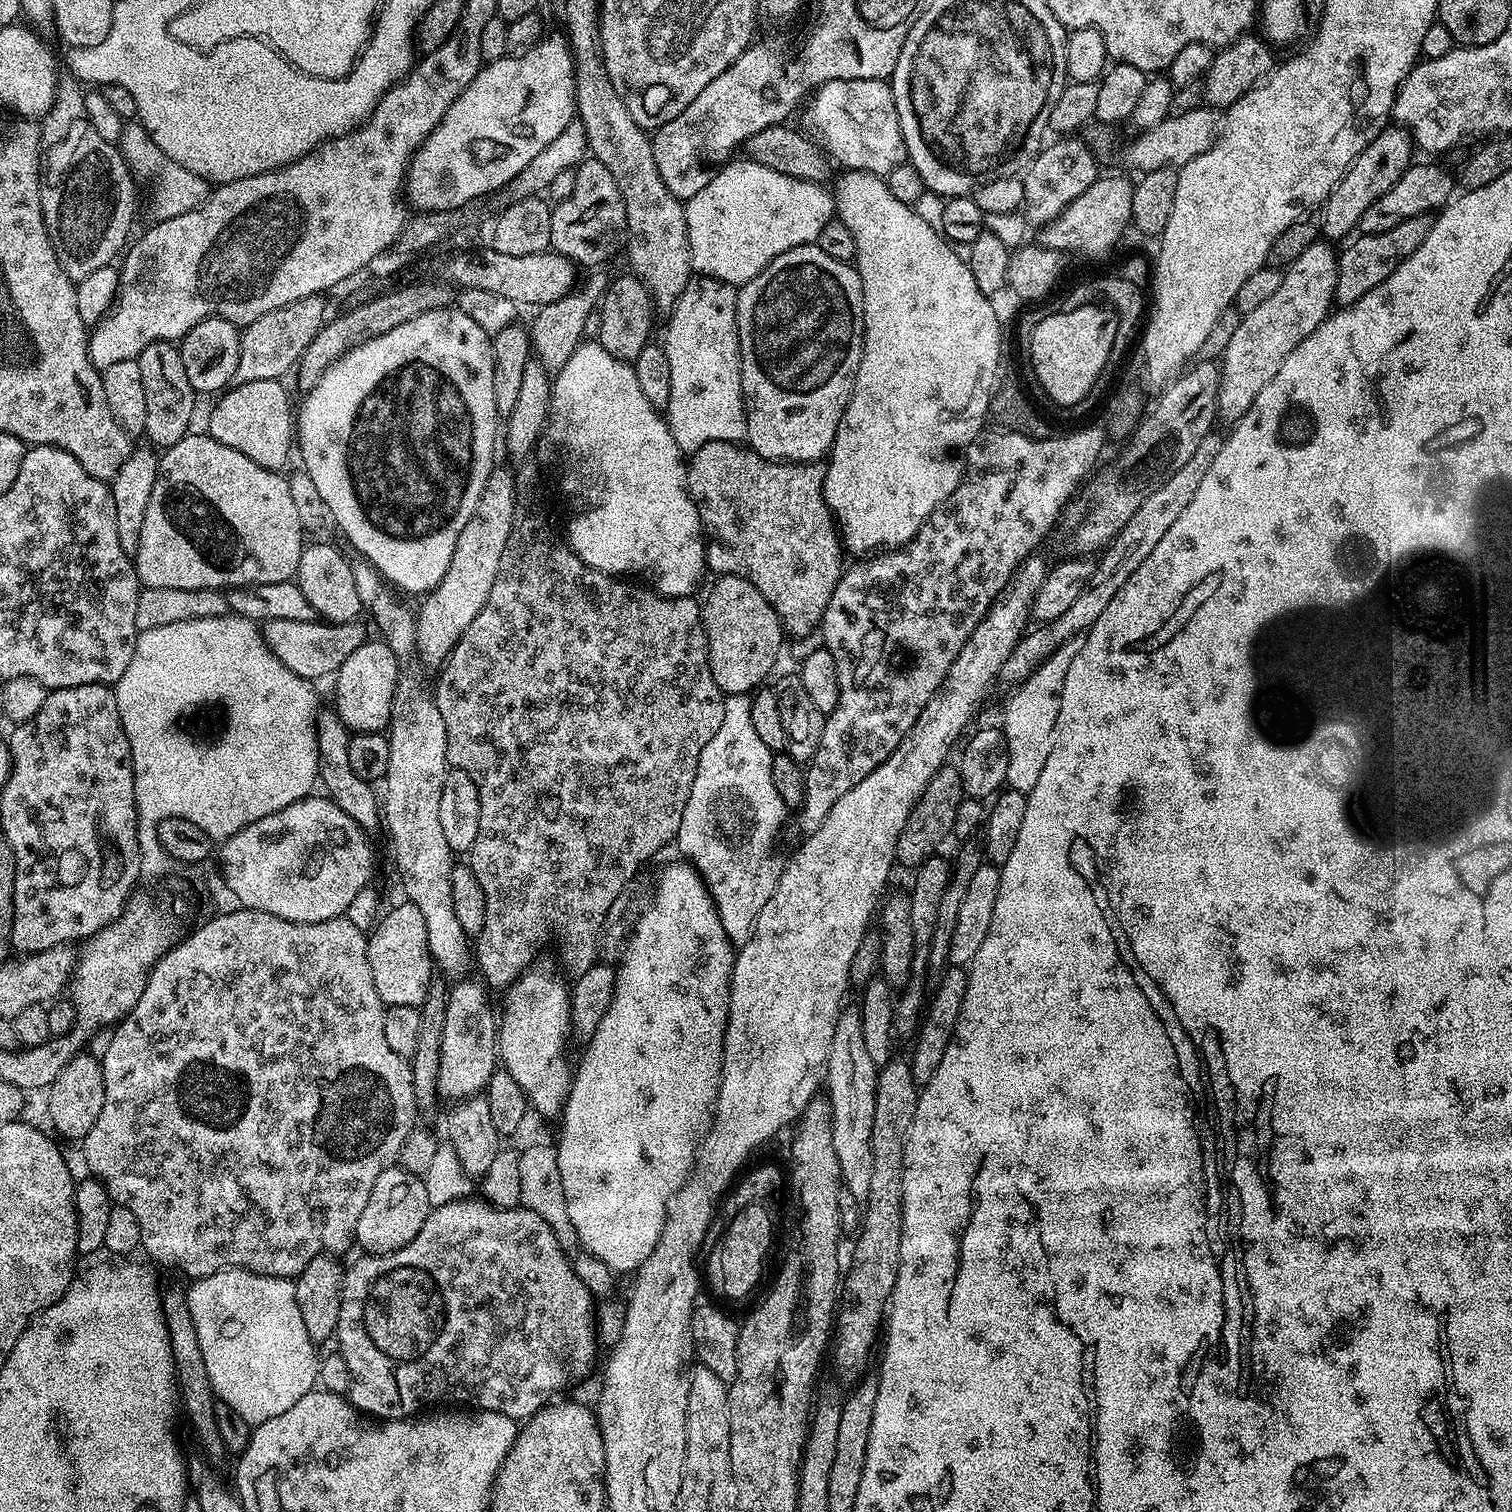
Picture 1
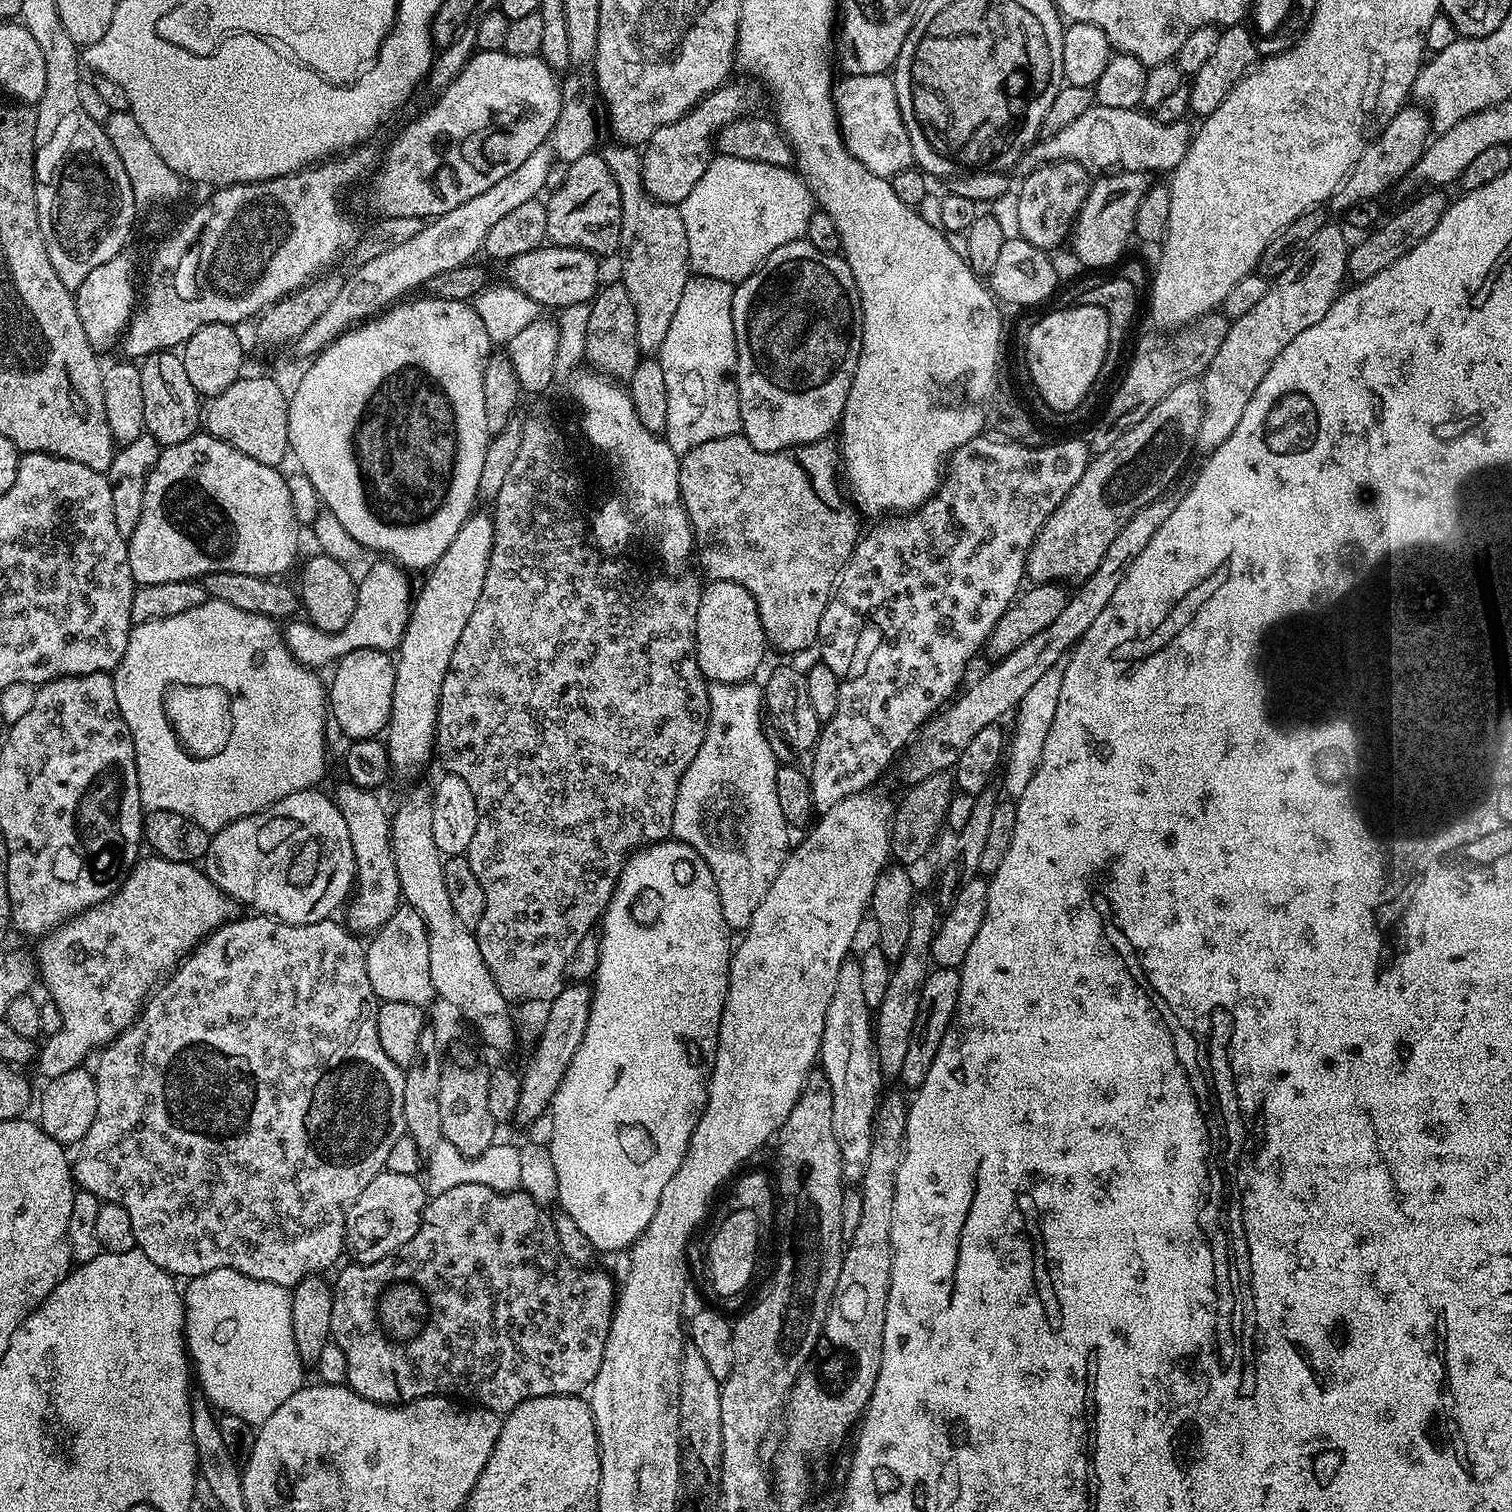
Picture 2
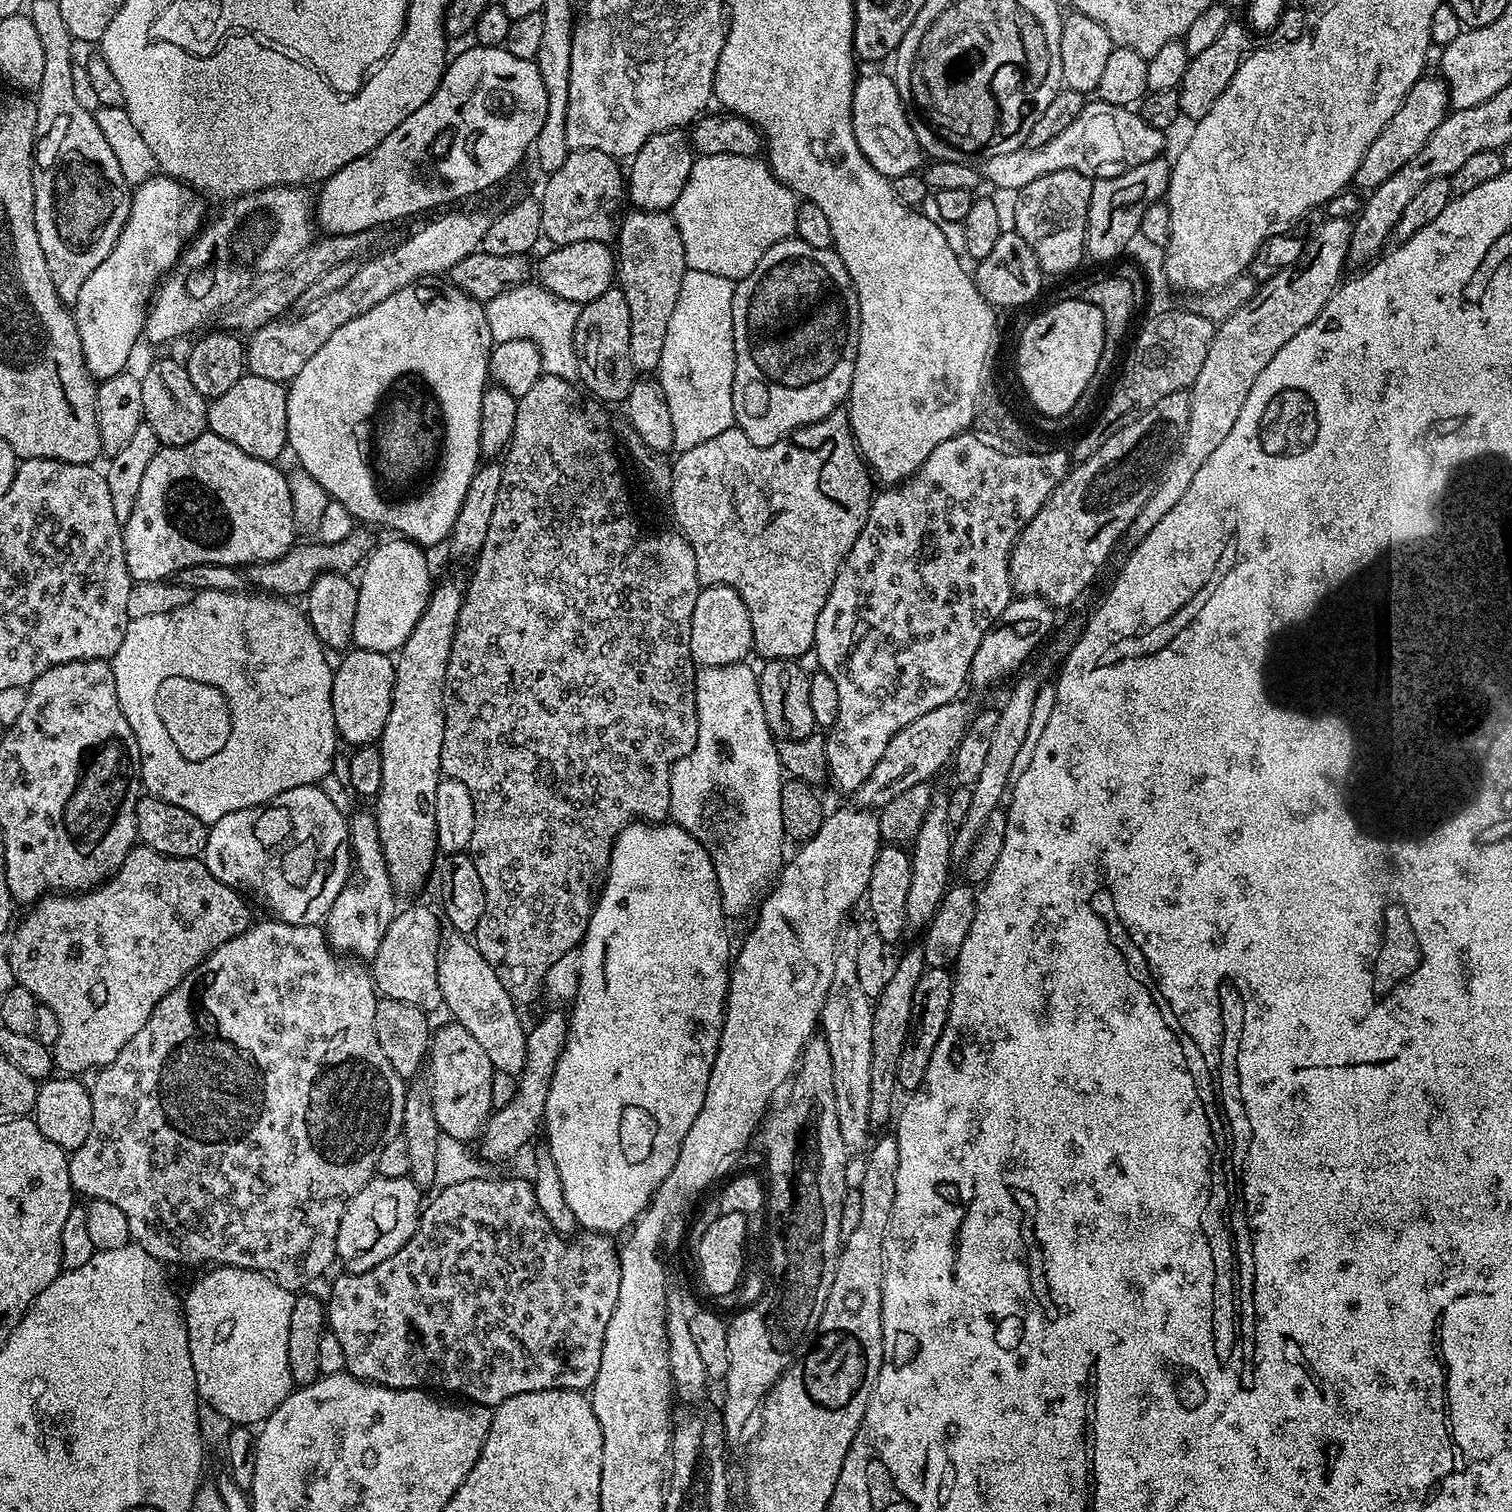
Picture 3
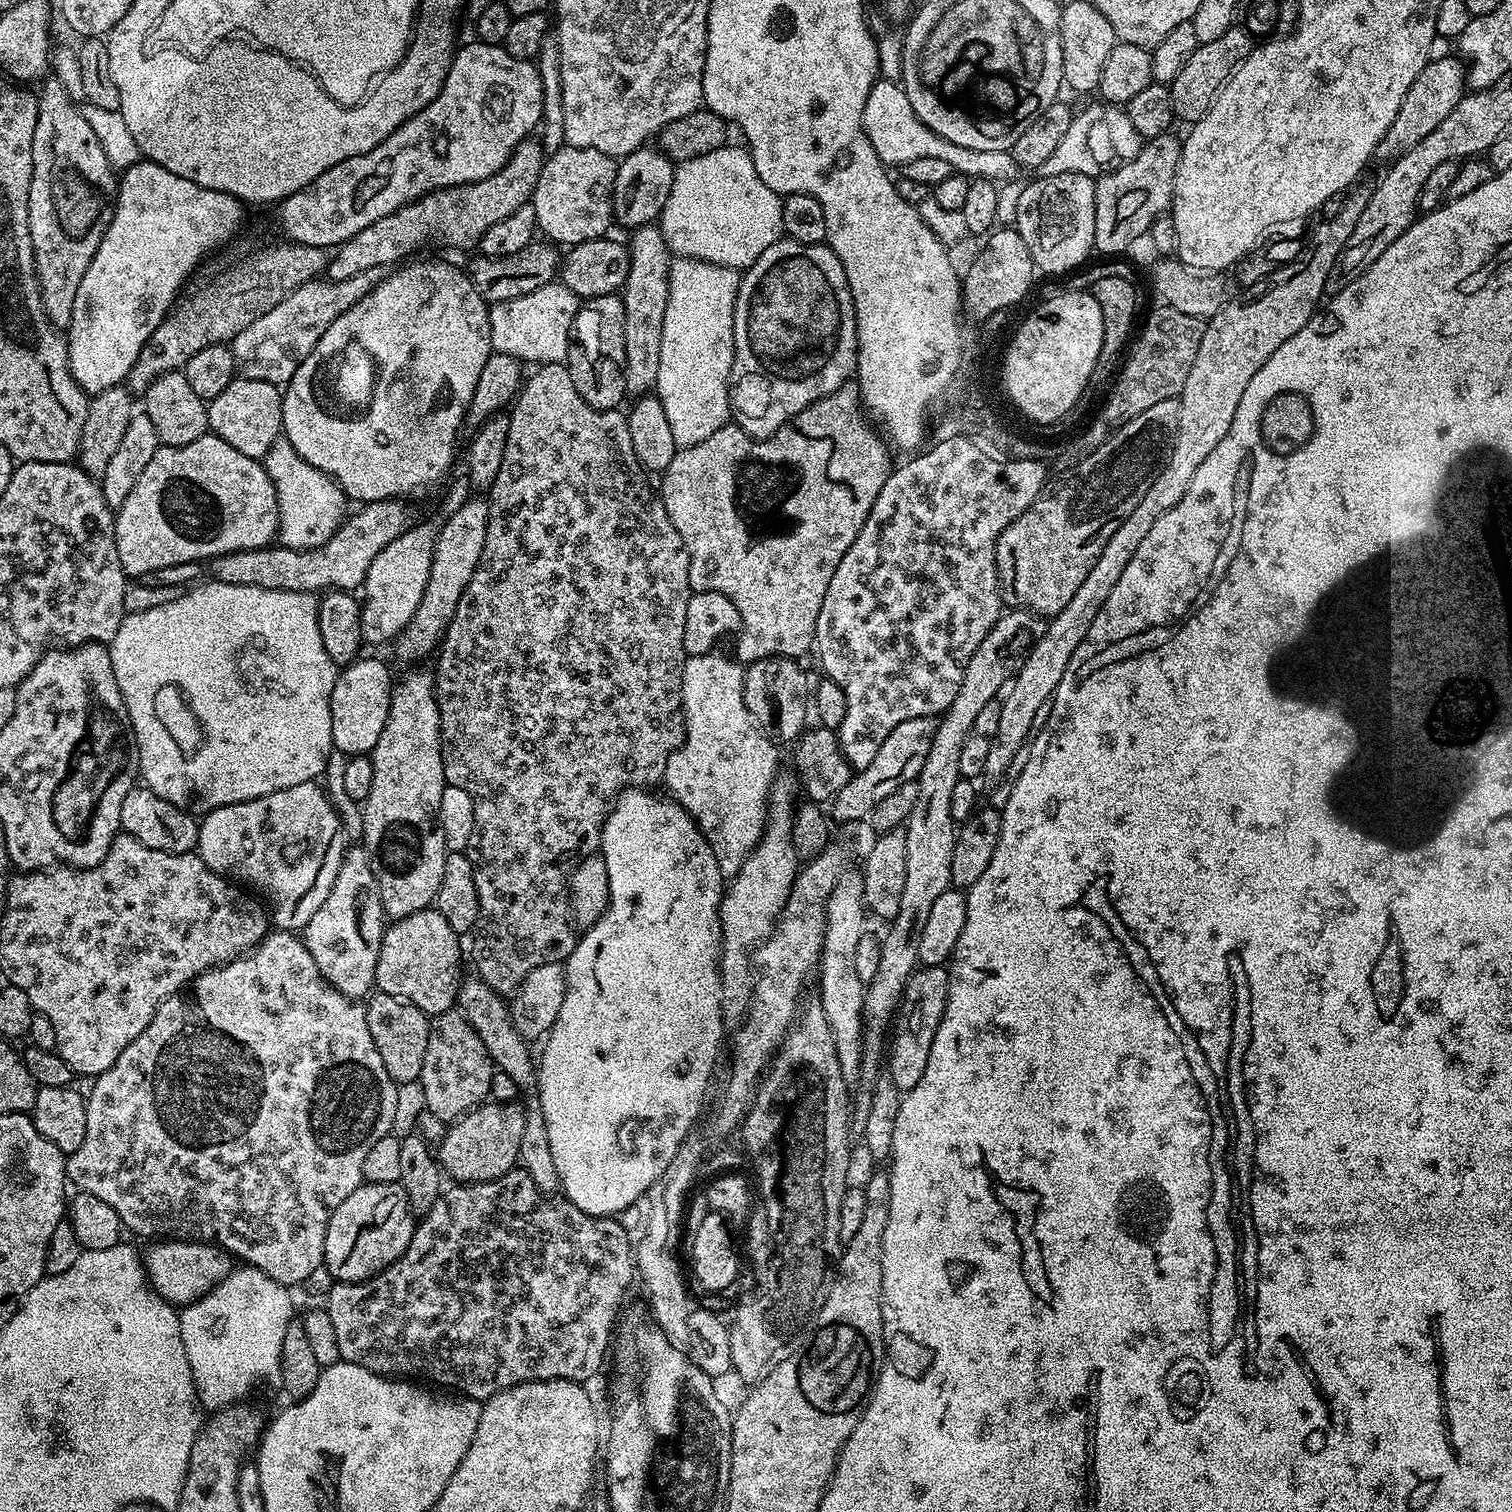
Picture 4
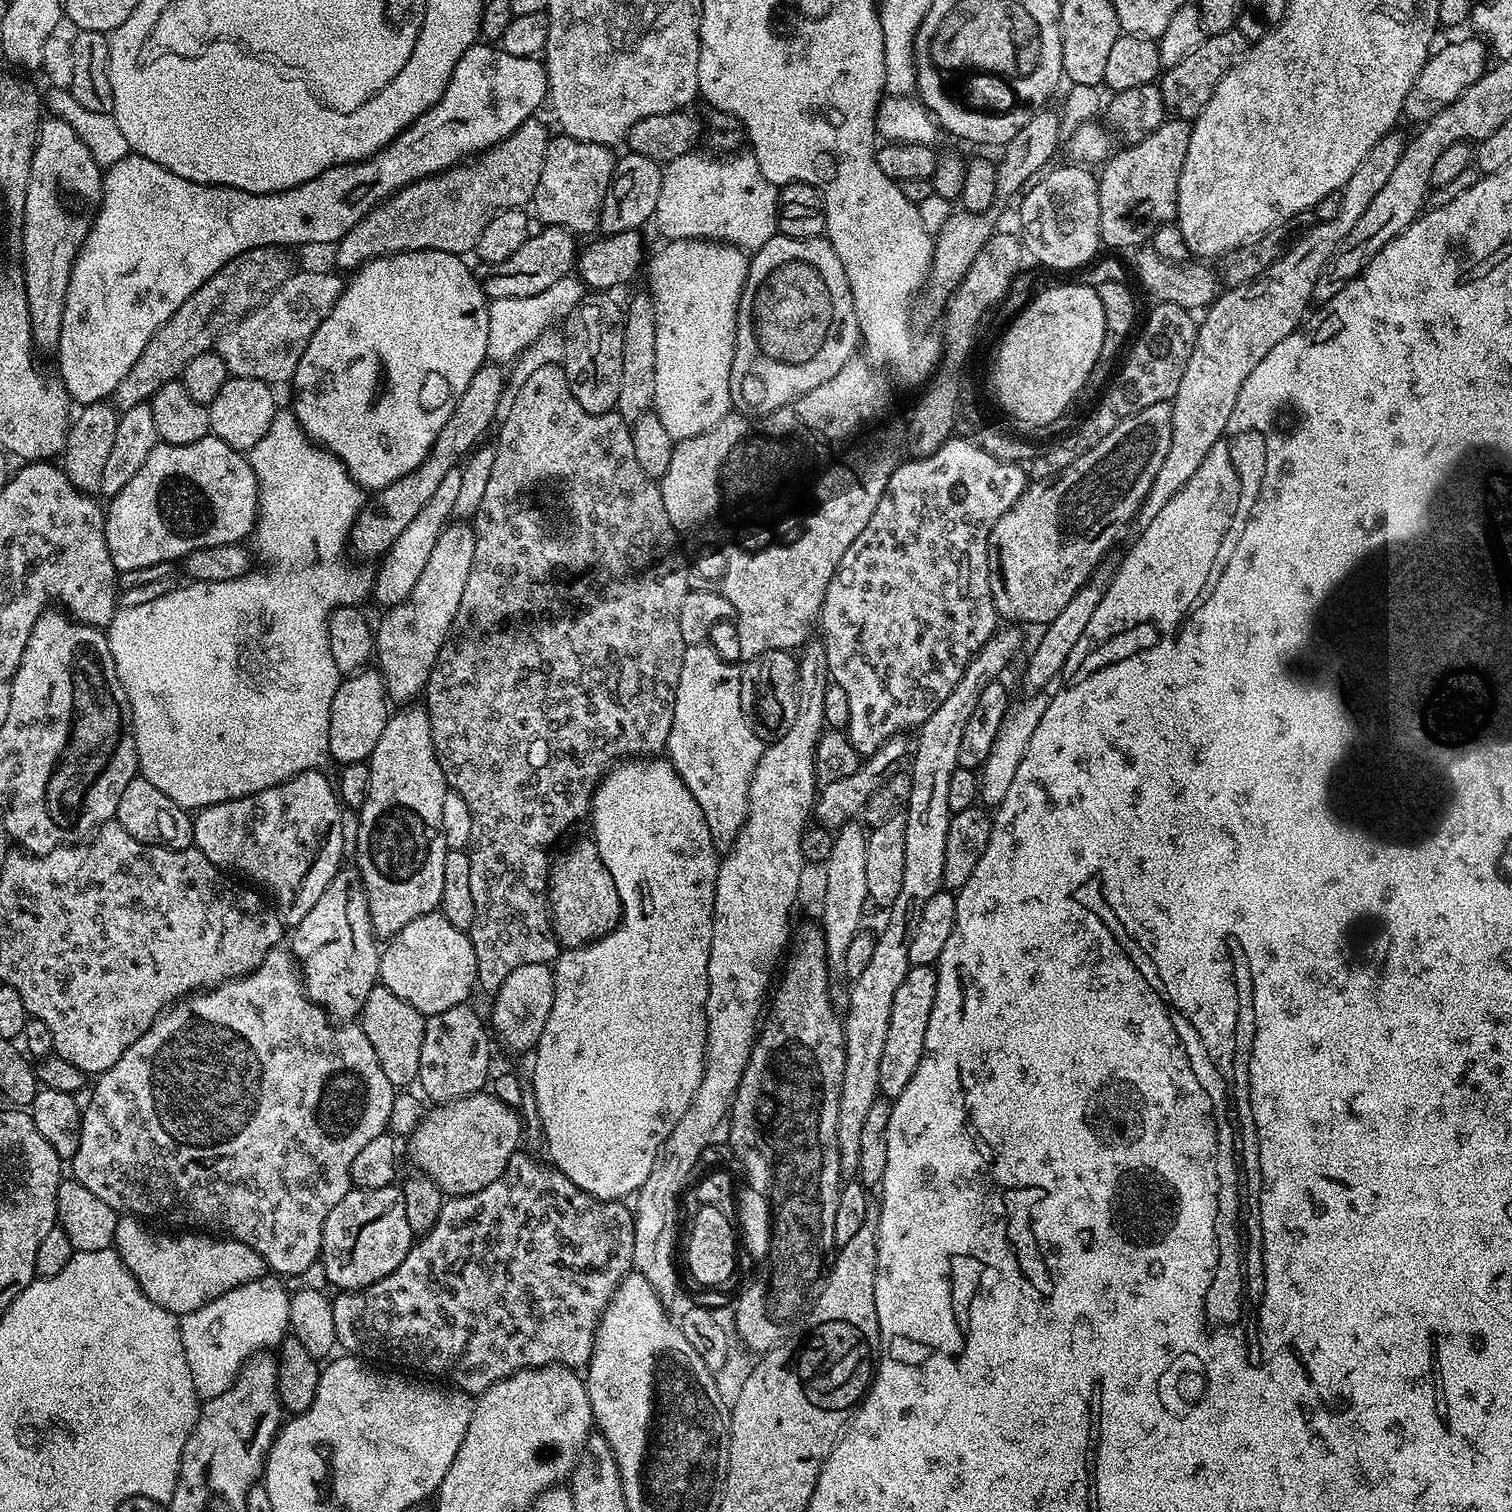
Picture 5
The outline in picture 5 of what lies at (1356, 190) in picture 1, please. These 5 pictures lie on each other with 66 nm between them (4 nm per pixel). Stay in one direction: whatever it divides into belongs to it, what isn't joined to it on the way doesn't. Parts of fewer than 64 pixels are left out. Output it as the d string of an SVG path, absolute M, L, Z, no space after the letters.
M1479 38L1472 40L1456 40L1453 44L1448 44L1445 48L1437 47L1428 57L1428 61L1418 70L1418 78L1414 78L1414 86L1410 86L1410 94L1406 94L1404 103L1403 119L1420 120L1427 122L1434 118L1450 102L1463 94L1478 78L1484 75L1490 64L1490 52L1485 41Z

